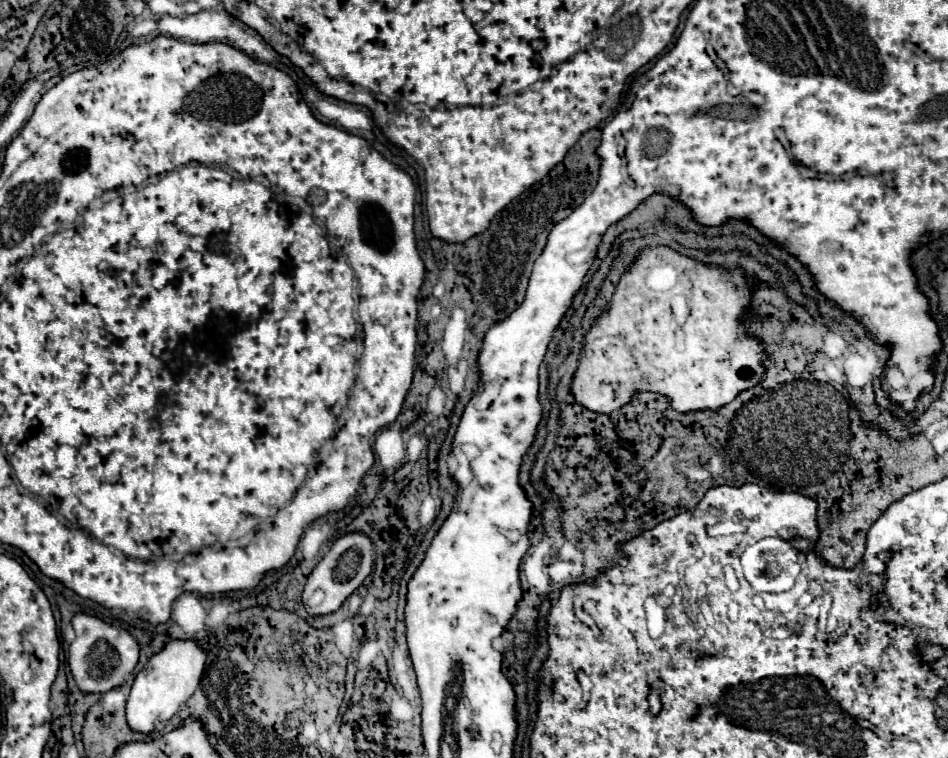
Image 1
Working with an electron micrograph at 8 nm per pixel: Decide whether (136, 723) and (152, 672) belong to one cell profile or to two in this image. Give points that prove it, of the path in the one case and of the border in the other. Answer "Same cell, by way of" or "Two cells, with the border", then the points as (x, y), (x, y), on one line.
Same cell, by way of (148, 707)

